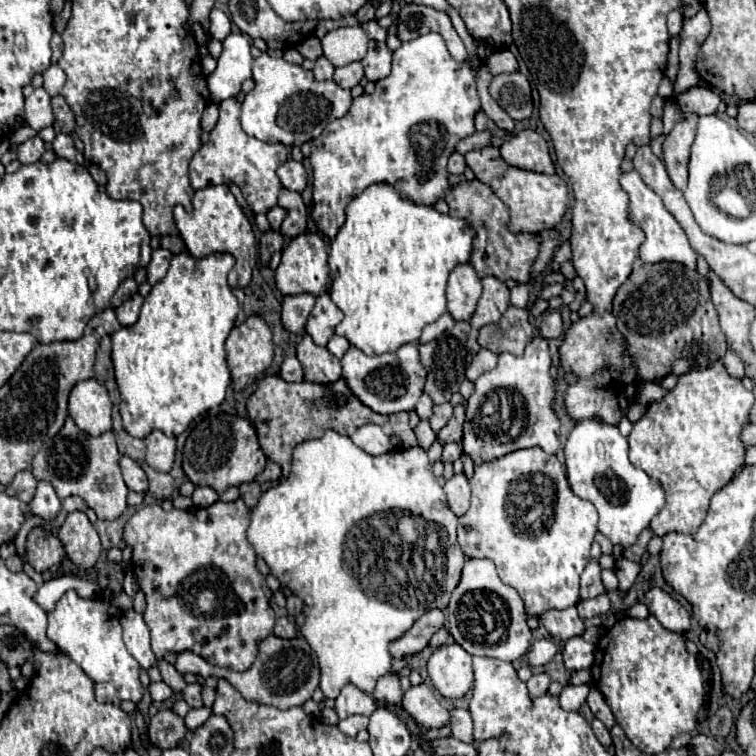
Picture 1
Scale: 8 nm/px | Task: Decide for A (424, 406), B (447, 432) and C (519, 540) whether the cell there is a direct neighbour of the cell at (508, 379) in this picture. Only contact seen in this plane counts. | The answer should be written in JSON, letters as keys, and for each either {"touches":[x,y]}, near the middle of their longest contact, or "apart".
{"A":"apart","B":{"touches":[464,421]},"C":{"touches":[517,450]}}

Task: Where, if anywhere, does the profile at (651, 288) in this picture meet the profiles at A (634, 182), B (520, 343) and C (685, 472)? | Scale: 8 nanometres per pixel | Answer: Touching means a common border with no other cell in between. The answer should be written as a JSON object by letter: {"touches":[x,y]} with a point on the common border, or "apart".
{"A":{"touches":[667,261]},"B":"apart","C":{"touches":[707,349]}}

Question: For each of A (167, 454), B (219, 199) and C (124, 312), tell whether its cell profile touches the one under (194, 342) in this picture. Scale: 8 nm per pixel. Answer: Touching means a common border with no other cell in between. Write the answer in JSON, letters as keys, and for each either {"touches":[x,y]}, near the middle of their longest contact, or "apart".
{"A":{"touches":[162,432]},"B":{"touches":[218,252]},"C":{"touches":[138,315]}}

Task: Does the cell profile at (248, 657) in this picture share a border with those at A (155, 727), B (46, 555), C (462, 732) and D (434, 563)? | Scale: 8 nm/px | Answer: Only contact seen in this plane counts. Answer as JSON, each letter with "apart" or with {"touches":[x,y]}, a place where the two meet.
{"A":"apart","B":"apart","C":"apart","D":{"touches":[246,535]}}

